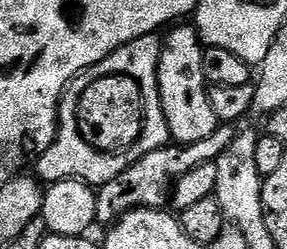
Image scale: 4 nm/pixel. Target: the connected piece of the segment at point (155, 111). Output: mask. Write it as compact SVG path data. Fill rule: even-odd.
M158 32L149 35L141 35L129 43L125 43L117 51L113 51L105 59L101 59L97 64L90 65L85 72L80 73L74 81L67 87L67 92L63 94L63 100L59 102L59 115L57 118L57 132L53 143L47 150L34 162L34 172L38 180L43 183L52 181L83 181L86 185L92 187L103 186L111 179L116 179L126 168L137 163L142 156L149 152L157 151L159 148L165 148L171 141L169 127L165 123L165 111L161 111L161 95L159 94L159 84L157 83L157 71L161 63L161 51L163 50L163 37ZM115 71L125 71L135 75L143 87L145 87L145 97L147 97L147 123L145 123L145 133L137 147L133 147L131 153L123 157L103 157L95 151L89 149L89 145L83 143L81 135L77 133L77 123L75 123L75 105L77 105L77 95L97 77L105 73Z

